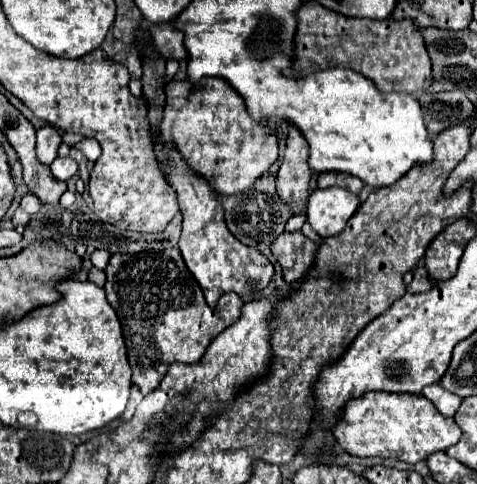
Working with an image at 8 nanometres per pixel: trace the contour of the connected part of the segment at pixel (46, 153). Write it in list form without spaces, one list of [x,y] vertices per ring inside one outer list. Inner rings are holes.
[[[41,126],[37,130],[37,158],[43,164],[51,164],[57,158],[59,144],[61,144],[61,132],[55,126]]]

